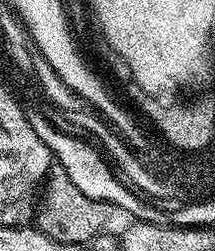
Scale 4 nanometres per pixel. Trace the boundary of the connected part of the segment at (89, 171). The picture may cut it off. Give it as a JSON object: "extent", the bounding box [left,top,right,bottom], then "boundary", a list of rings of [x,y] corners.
{"extent":[27,110,170,225],"boundary":[[[32,110],[28,111],[27,115],[29,126],[36,131],[37,138],[41,139],[45,146],[48,146],[56,163],[61,164],[65,168],[69,179],[84,196],[93,198],[93,200],[113,202],[115,205],[129,210],[136,218],[136,221],[170,225],[170,211],[165,208],[155,208],[154,206],[156,205],[154,203],[143,199],[134,189],[123,183],[114,172],[114,169],[108,164],[108,161],[102,156],[102,153],[99,150],[98,153],[91,148],[87,144],[88,141],[71,137],[71,135],[64,133],[62,129],[59,129],[51,120],[38,114],[33,114]]]}

